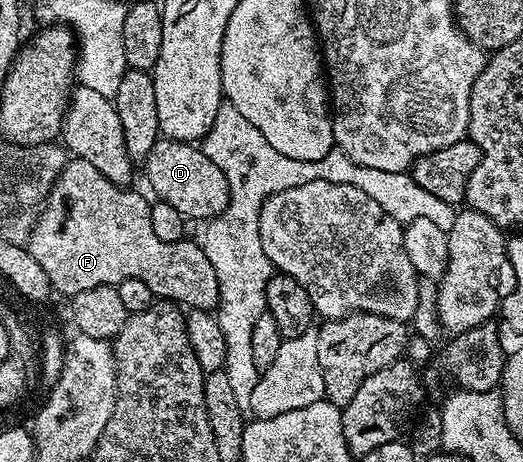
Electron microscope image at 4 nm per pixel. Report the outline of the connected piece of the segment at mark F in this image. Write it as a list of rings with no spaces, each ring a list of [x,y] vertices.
[[[69,159],[60,172],[56,184],[48,193],[48,199],[36,217],[32,237],[27,242],[27,249],[34,254],[38,266],[46,270],[53,289],[65,298],[82,294],[82,290],[94,290],[94,286],[113,286],[122,283],[126,278],[142,278],[150,286],[153,297],[164,302],[171,302],[191,310],[197,308],[203,312],[212,312],[220,303],[220,272],[204,253],[203,247],[191,238],[178,242],[162,242],[154,235],[154,225],[150,222],[152,204],[144,196],[139,196],[128,186],[110,182],[106,174],[98,174],[98,169],[90,166],[85,160]]]

